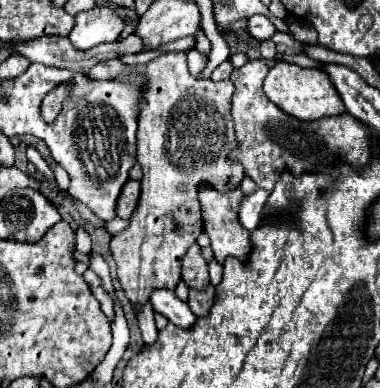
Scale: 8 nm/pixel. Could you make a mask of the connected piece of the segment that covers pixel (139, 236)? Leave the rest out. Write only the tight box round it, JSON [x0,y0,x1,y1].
[89,51,243,307]

